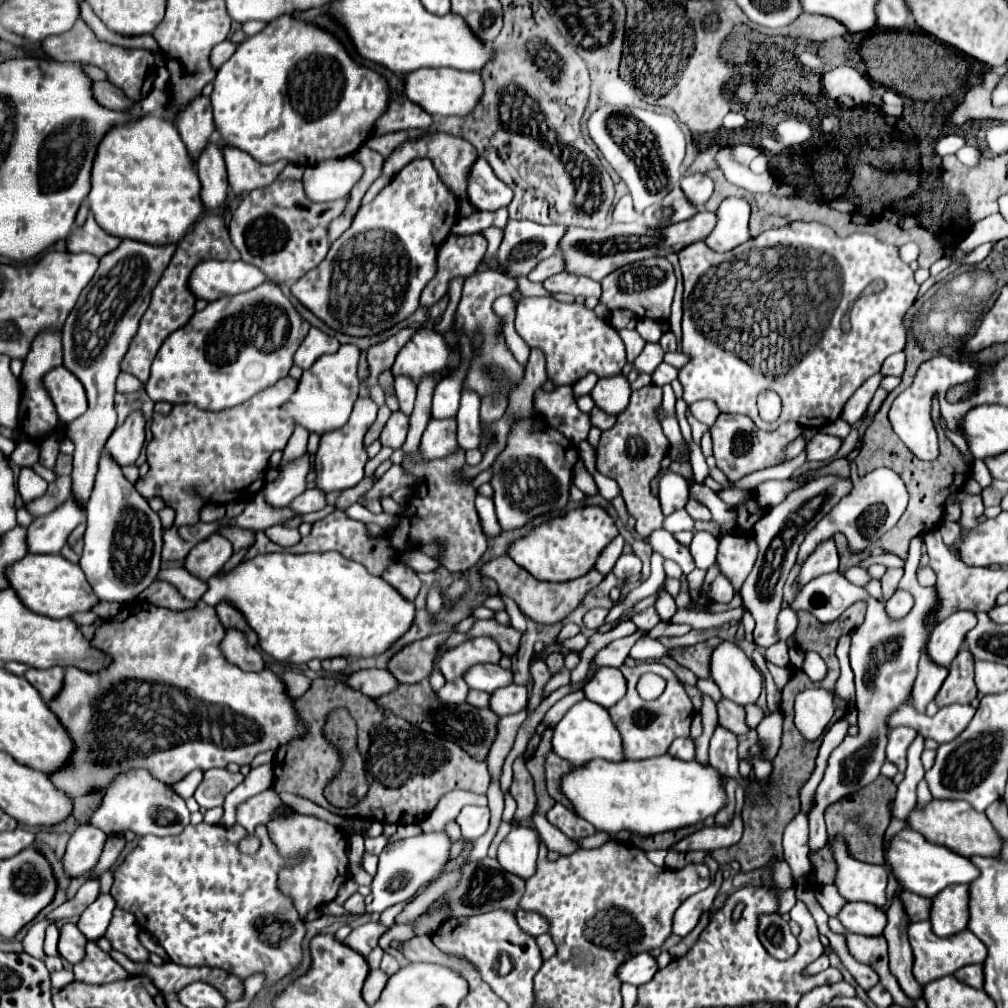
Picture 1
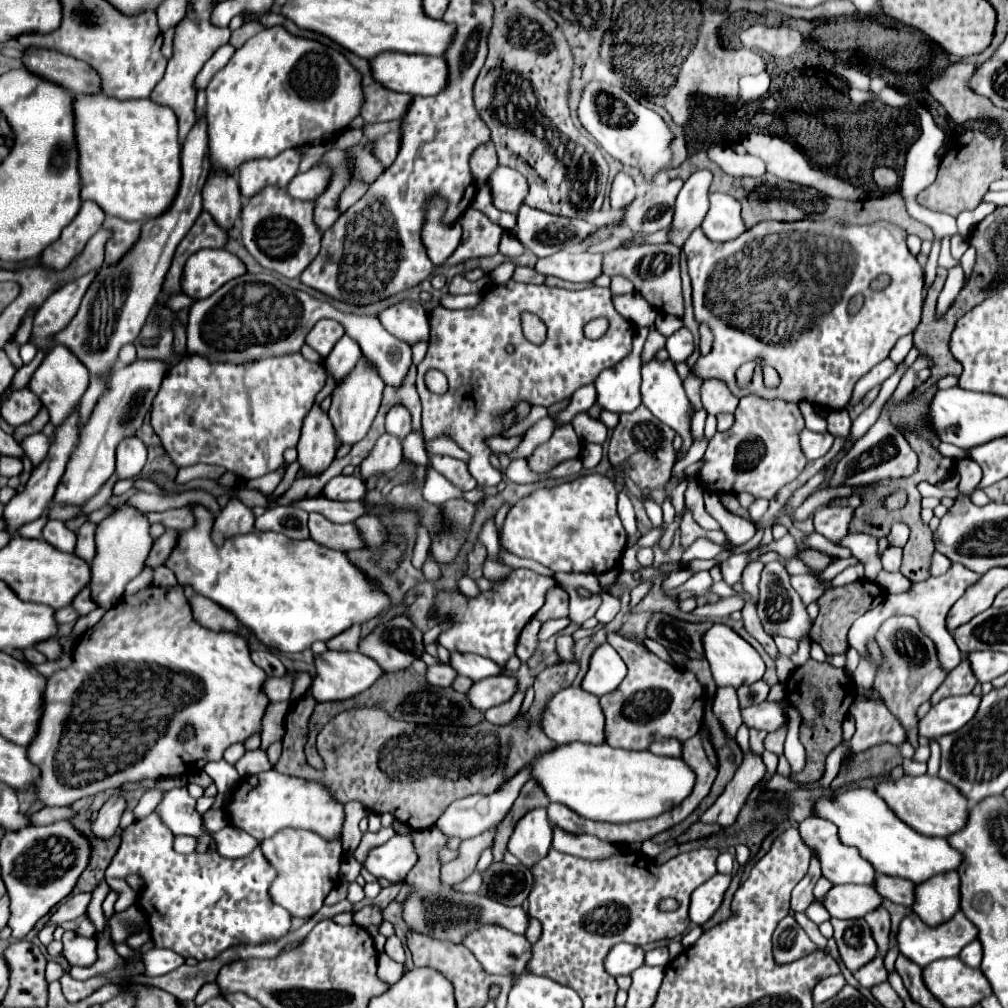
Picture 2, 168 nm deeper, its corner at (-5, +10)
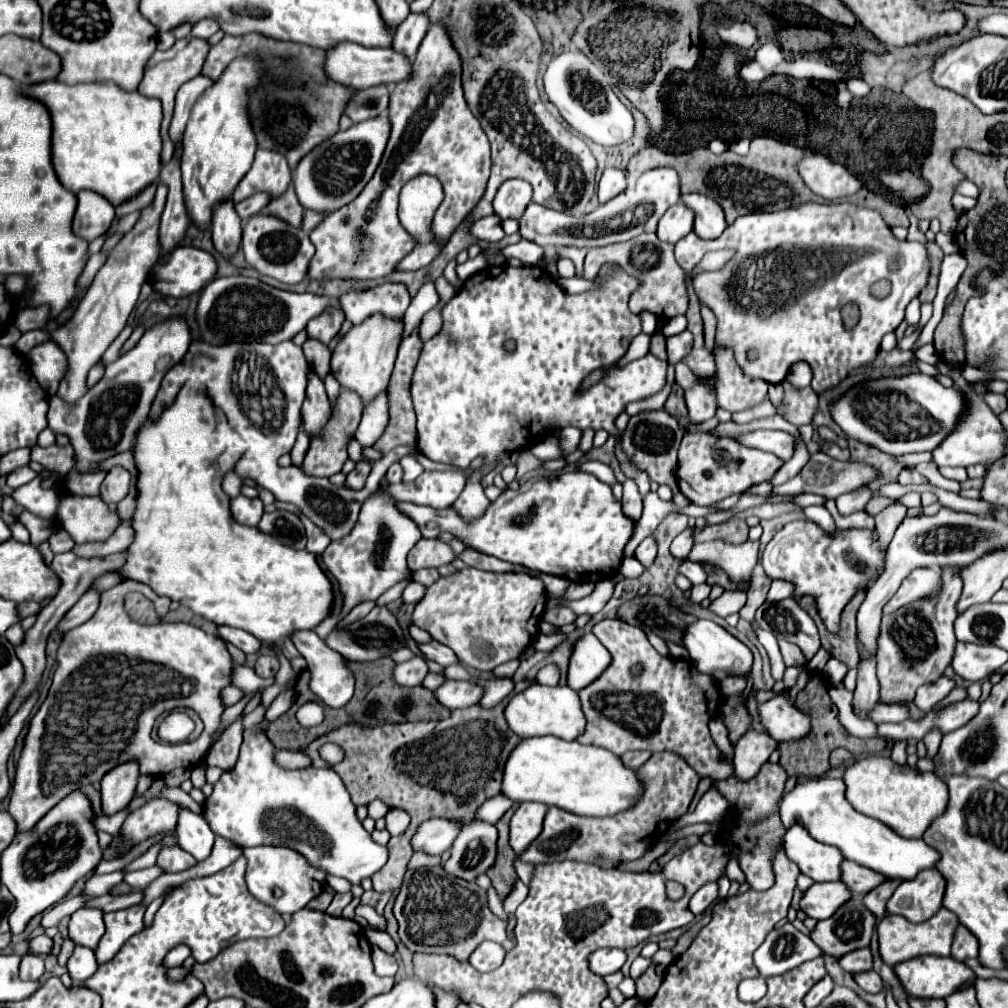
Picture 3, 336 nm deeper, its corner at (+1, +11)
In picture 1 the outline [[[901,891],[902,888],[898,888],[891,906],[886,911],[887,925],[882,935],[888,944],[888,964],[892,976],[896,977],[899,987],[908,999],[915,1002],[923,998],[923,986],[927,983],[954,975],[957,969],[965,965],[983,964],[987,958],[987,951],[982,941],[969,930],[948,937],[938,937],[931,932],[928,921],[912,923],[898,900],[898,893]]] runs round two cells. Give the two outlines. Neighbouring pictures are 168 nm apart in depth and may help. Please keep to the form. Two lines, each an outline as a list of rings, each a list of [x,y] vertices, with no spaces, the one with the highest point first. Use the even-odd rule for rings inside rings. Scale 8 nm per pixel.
[[[898,888],[891,906],[888,907],[887,925],[883,931],[883,936],[888,944],[888,964],[892,976],[896,977],[899,987],[913,1002],[923,998],[923,986],[920,985],[913,976],[913,952],[908,940],[907,929],[912,922],[908,920],[902,904],[898,900],[898,893],[902,888]]]
[[[920,921],[908,925],[907,935],[913,952],[912,973],[922,986],[939,980],[939,978],[954,975],[957,969],[961,969],[965,965],[983,964],[987,958],[985,945],[969,930],[948,937],[938,937],[931,932],[928,921]]]

